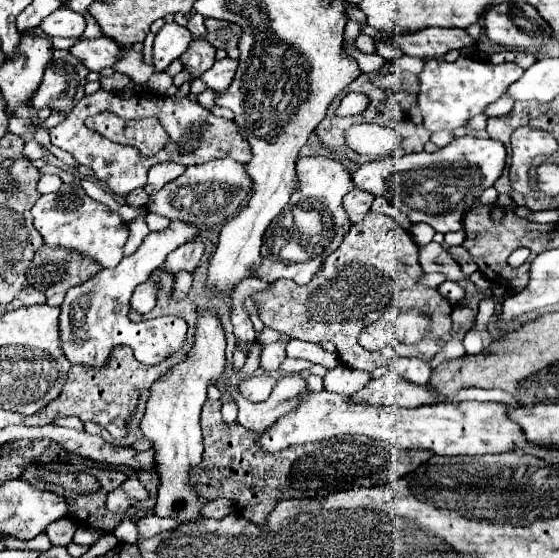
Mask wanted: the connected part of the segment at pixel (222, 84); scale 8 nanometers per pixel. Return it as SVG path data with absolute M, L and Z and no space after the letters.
M226 57L226 59L216 61L206 73L200 75L200 79L206 83L206 87L220 93L220 91L224 91L228 87L228 83L232 83L234 73L236 73L236 61Z

